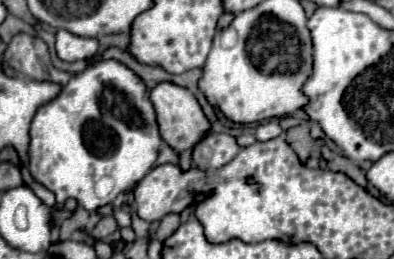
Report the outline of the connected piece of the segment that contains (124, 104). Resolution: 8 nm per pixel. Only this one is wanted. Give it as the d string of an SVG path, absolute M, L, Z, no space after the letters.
M100 60L98 64L88 66L84 72L74 74L68 80L68 84L62 86L62 92L52 102L48 102L48 104L38 108L38 112L36 112L34 120L32 120L32 126L30 126L30 172L32 172L36 182L40 182L42 186L46 186L48 190L52 190L56 194L56 200L74 198L74 200L78 200L80 206L84 206L86 210L94 212L98 206L110 204L118 194L126 192L128 188L134 188L144 178L144 174L156 164L156 158L160 154L160 146L162 146L162 138L160 138L160 132L158 132L156 110L154 110L154 106L150 102L148 86L144 84L144 80L136 72L126 68L122 62L118 62L118 60Z

